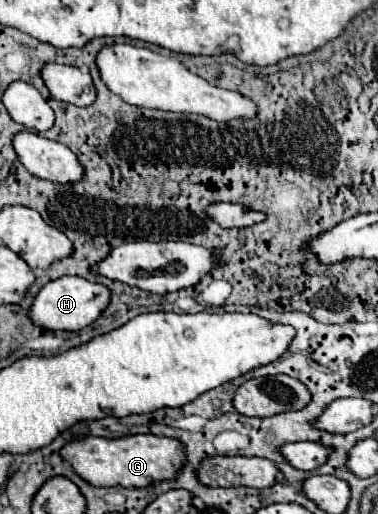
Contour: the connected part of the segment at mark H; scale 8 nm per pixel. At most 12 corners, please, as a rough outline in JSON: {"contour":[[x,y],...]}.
{"contour":[[83,277],[49,281],[33,323],[79,331],[109,305],[107,285]]}

